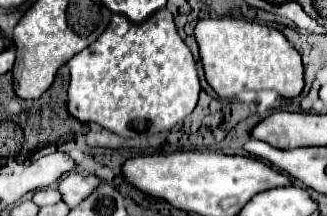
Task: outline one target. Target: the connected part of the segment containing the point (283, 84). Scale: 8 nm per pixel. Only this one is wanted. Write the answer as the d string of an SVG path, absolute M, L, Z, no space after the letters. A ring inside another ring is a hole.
M206 18L196 24L194 36L200 46L206 80L220 98L232 98L244 88L276 90L284 98L294 98L304 88L300 54L276 28L242 18Z

